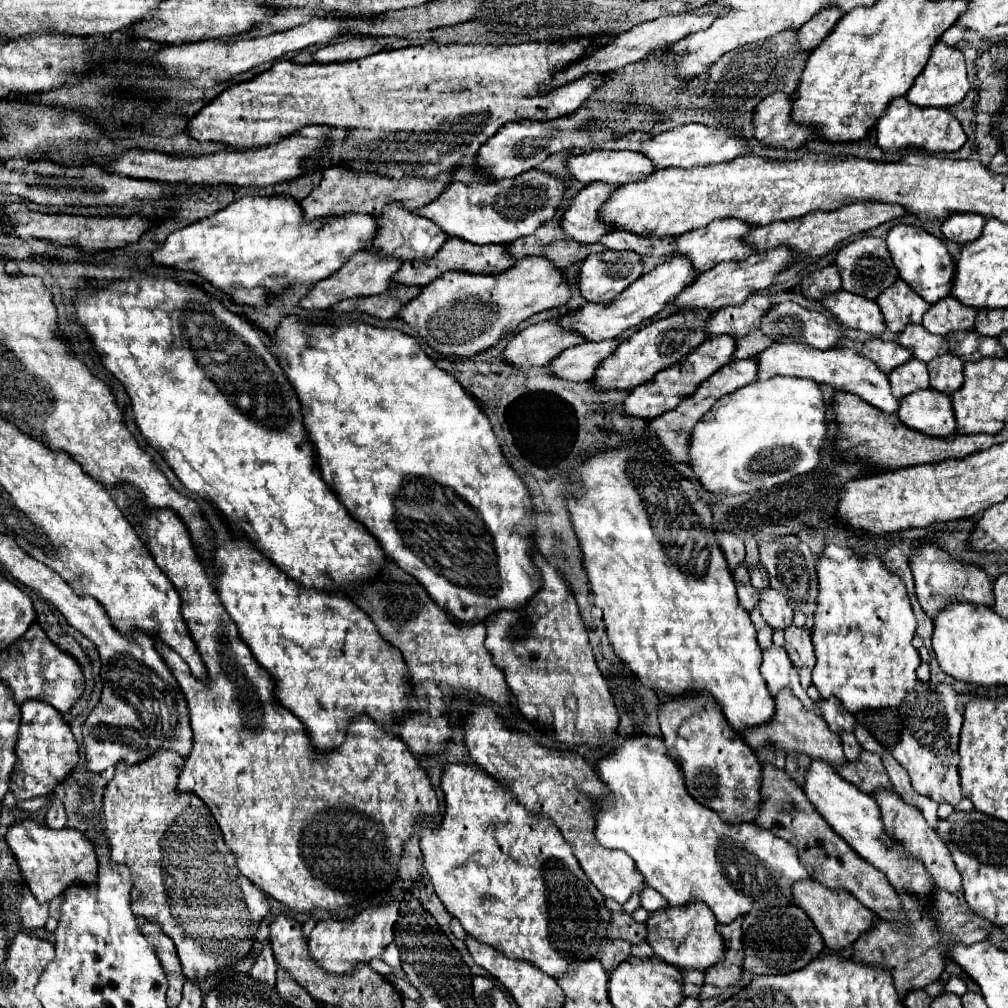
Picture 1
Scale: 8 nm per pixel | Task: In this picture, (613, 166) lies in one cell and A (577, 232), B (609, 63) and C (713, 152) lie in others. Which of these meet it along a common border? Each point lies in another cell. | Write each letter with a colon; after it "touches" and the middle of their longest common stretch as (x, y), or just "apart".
A: touches (602, 182)
B: apart
C: touches (647, 157)

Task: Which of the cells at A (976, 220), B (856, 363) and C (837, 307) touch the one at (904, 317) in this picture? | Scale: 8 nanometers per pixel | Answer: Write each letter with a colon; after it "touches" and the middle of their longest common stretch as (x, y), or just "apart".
A: apart
B: apart
C: touches (881, 312)

